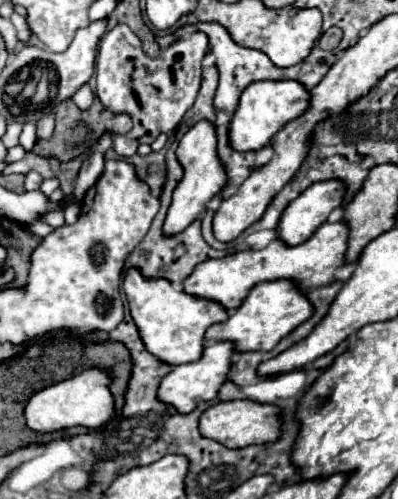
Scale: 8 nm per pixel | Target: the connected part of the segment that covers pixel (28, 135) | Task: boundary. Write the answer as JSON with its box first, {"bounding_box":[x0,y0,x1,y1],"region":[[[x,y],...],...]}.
{"bounding_box":[20,122,36,152],"region":[[[28,122],[20,134],[20,146],[24,148],[24,152],[30,152],[34,142],[36,142],[36,126],[32,122]]]}

